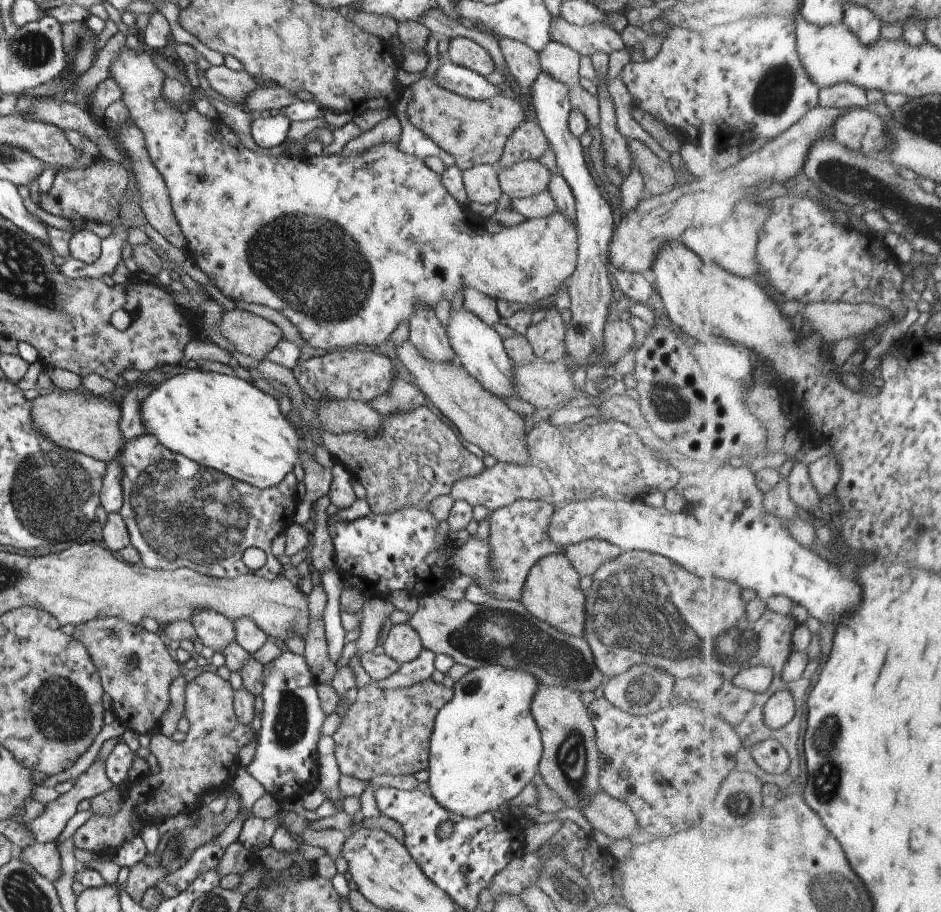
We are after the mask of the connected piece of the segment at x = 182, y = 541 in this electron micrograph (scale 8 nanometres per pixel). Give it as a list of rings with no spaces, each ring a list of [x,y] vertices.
[[[143,433],[139,438],[133,438],[133,440],[127,440],[127,442],[122,444],[119,449],[118,455],[119,464],[123,468],[123,474],[121,474],[121,492],[123,492],[122,502],[120,509],[118,510],[119,516],[123,519],[125,523],[127,534],[129,536],[130,545],[137,550],[139,554],[139,560],[141,560],[141,565],[147,567],[151,570],[177,570],[179,567],[190,567],[191,570],[197,572],[197,574],[206,575],[207,577],[215,578],[235,578],[239,575],[245,575],[251,570],[249,570],[243,562],[241,562],[241,554],[247,548],[259,548],[265,554],[265,564],[257,569],[255,572],[257,576],[261,578],[266,578],[267,580],[275,580],[275,577],[279,574],[280,564],[278,559],[271,555],[271,540],[275,538],[278,534],[282,533],[284,529],[293,523],[293,513],[295,512],[295,507],[298,504],[297,488],[295,488],[295,476],[292,472],[289,472],[279,484],[271,486],[271,488],[265,488],[265,490],[257,490],[253,486],[249,486],[247,483],[238,481],[236,478],[229,476],[223,472],[213,470],[211,468],[205,468],[201,464],[193,464],[189,458],[184,458],[181,454],[171,453],[171,450],[163,448],[151,434]]]

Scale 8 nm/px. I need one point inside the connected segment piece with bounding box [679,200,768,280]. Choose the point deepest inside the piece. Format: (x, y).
(738, 253)

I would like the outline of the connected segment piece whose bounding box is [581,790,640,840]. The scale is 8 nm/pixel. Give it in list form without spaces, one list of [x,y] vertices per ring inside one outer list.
[[[602,790],[591,798],[581,813],[592,828],[606,833],[611,840],[628,839],[640,830],[628,806]]]

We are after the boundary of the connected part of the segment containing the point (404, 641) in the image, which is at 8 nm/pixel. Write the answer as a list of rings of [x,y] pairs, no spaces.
[[[407,623],[391,625],[387,637],[380,646],[387,656],[391,656],[399,664],[413,660],[422,649],[417,632]]]

